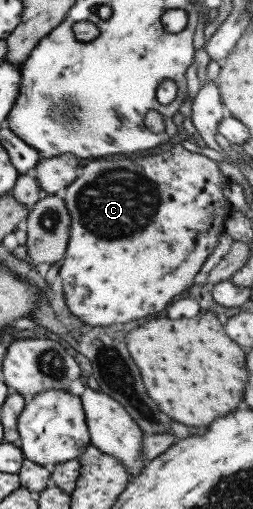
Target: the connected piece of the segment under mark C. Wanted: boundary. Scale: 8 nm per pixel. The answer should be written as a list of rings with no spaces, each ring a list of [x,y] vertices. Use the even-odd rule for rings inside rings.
[[[179,143],[171,146],[169,150],[161,150],[161,152],[153,152],[153,154],[145,154],[145,156],[131,158],[131,156],[109,155],[107,158],[83,162],[77,176],[60,193],[70,216],[65,256],[59,262],[61,264],[61,268],[59,268],[61,286],[63,286],[65,304],[67,304],[69,312],[73,316],[77,316],[79,322],[85,322],[91,326],[109,326],[109,324],[131,322],[131,320],[137,320],[137,318],[163,310],[173,300],[173,296],[181,294],[183,290],[187,290],[193,284],[193,276],[199,272],[199,268],[211,254],[218,243],[220,234],[226,230],[224,222],[231,208],[224,197],[223,188],[229,182],[228,178],[219,171],[215,161],[199,153],[187,151]]]

